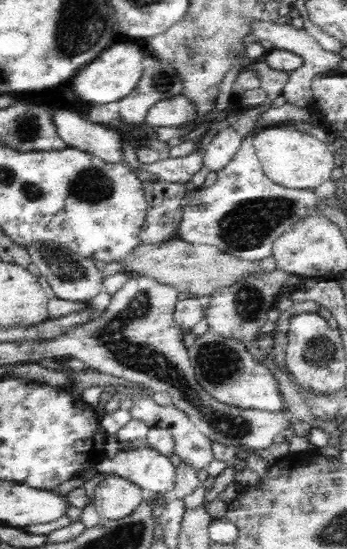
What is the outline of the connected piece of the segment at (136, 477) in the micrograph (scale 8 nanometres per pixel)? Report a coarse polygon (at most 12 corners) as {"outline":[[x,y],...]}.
{"outline":[[142,444],[119,446],[97,472],[150,492],[175,487],[170,457]]}

